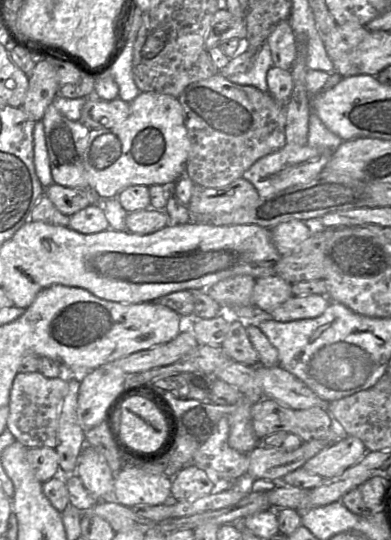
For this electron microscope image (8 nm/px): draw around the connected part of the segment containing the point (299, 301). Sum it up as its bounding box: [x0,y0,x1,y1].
[266,295,330,322]

